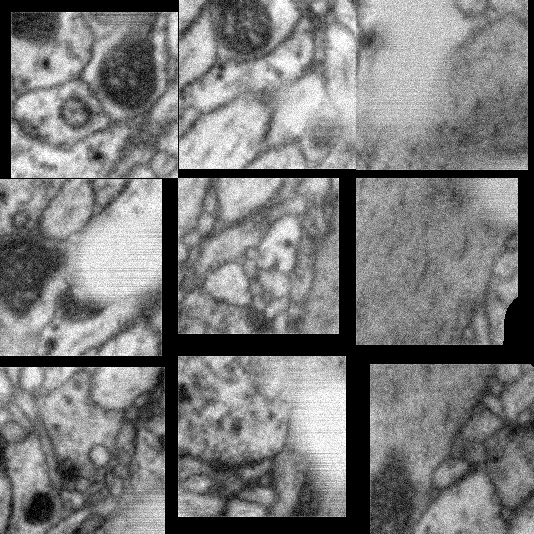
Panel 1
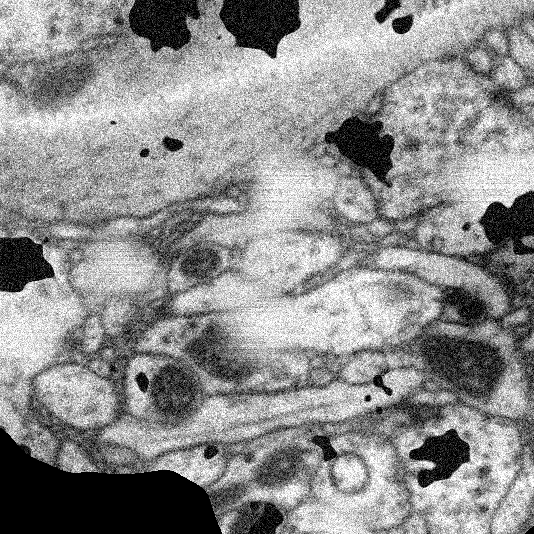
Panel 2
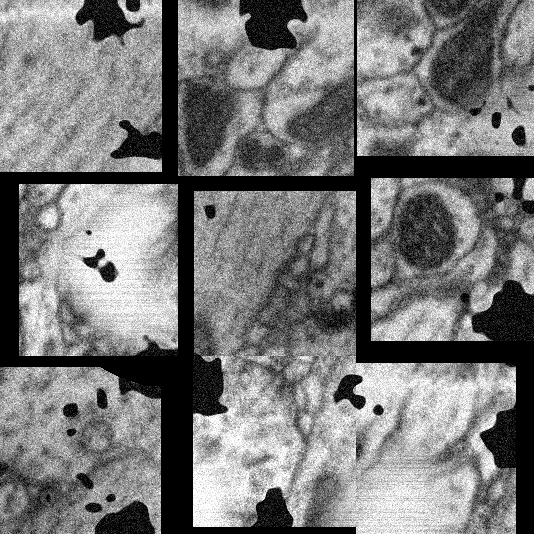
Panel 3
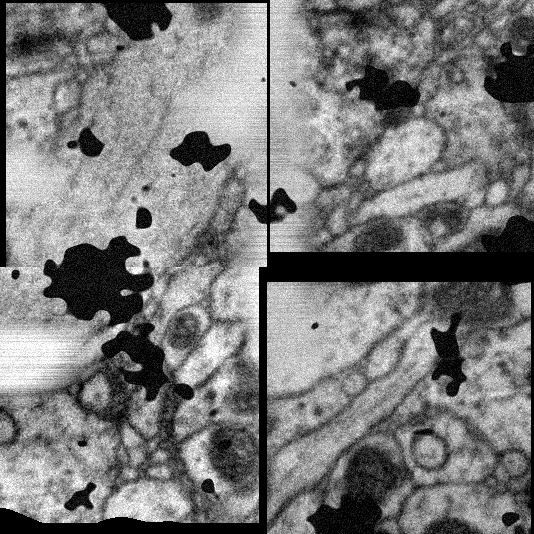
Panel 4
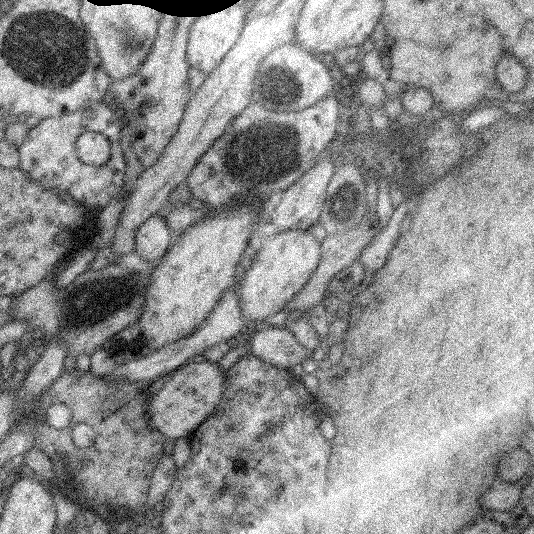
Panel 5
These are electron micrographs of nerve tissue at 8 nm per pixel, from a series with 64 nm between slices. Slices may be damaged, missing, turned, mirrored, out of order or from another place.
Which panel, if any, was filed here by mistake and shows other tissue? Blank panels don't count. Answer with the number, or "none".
none

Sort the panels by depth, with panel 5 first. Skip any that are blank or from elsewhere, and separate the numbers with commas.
5, 2, 4, 1, 3

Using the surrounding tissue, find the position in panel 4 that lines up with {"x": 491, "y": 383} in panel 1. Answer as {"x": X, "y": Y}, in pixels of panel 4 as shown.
{"x": 89, "y": 89}

